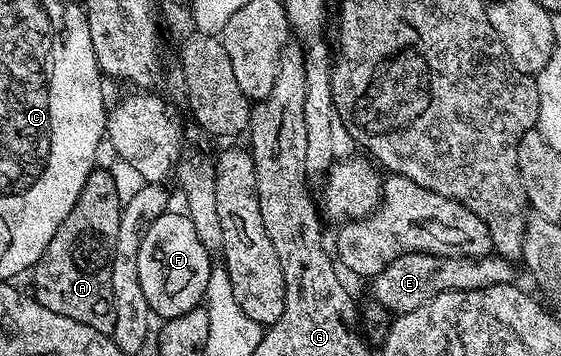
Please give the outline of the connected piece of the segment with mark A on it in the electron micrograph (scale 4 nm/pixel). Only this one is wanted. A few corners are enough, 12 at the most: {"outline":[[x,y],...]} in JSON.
{"outline":[[93,168],[31,269],[46,310],[111,334],[122,195]]}

